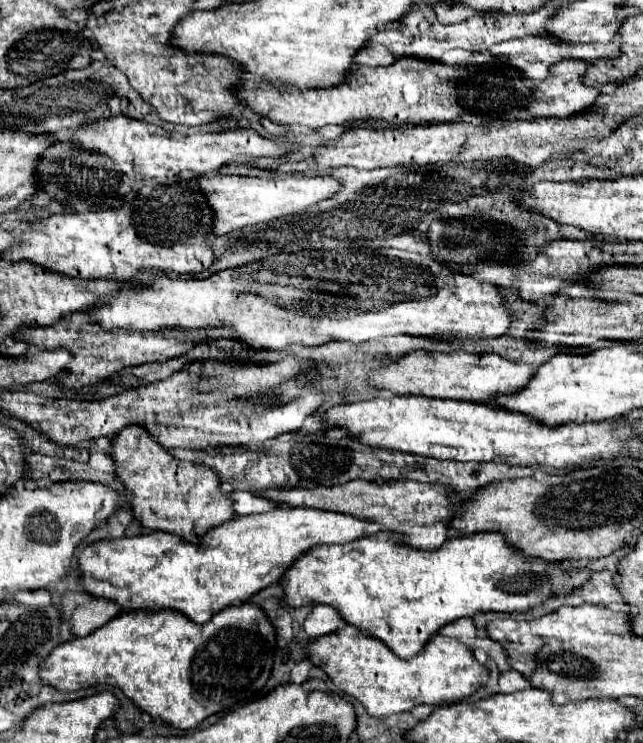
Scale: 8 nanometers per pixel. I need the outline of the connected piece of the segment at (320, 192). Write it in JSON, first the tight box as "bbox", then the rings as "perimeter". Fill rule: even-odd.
{"bbox":[197,175,341,235],"perimeter":[[[215,175],[211,179],[197,179],[197,187],[207,197],[207,205],[213,211],[213,235],[225,235],[229,231],[241,229],[245,225],[269,223],[277,217],[291,213],[303,213],[307,207],[331,197],[341,189],[341,183],[331,177],[235,177],[235,175]]]}

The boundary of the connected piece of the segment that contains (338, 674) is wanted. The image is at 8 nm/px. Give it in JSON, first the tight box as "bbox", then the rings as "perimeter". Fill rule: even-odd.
{"bbox":[303,625,489,719],"perimeter":[[[345,625],[329,635],[309,639],[303,651],[315,667],[321,667],[343,693],[355,697],[375,719],[403,713],[423,703],[457,703],[489,681],[485,665],[473,657],[473,651],[461,641],[443,635],[433,635],[417,657],[399,659],[381,641]]]}

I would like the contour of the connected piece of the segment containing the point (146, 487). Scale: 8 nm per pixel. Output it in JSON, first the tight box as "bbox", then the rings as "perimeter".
{"bbox":[111,425,235,543],"perimeter":[[[129,425],[121,429],[111,439],[111,447],[115,475],[131,495],[129,507],[143,529],[167,531],[189,543],[195,543],[211,527],[235,517],[231,509],[233,503],[219,491],[219,477],[215,471],[191,461],[177,461],[169,457],[143,427]]]}

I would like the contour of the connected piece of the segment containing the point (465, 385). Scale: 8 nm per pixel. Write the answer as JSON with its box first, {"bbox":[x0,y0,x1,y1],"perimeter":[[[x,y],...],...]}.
{"bbox":[369,349,533,403],"perimeter":[[[417,349],[399,357],[397,361],[391,361],[387,367],[375,369],[369,381],[377,389],[387,389],[395,395],[425,395],[437,399],[489,403],[499,393],[515,393],[525,387],[533,373],[533,367],[505,361],[499,355],[471,355],[465,351],[439,353]]]}

